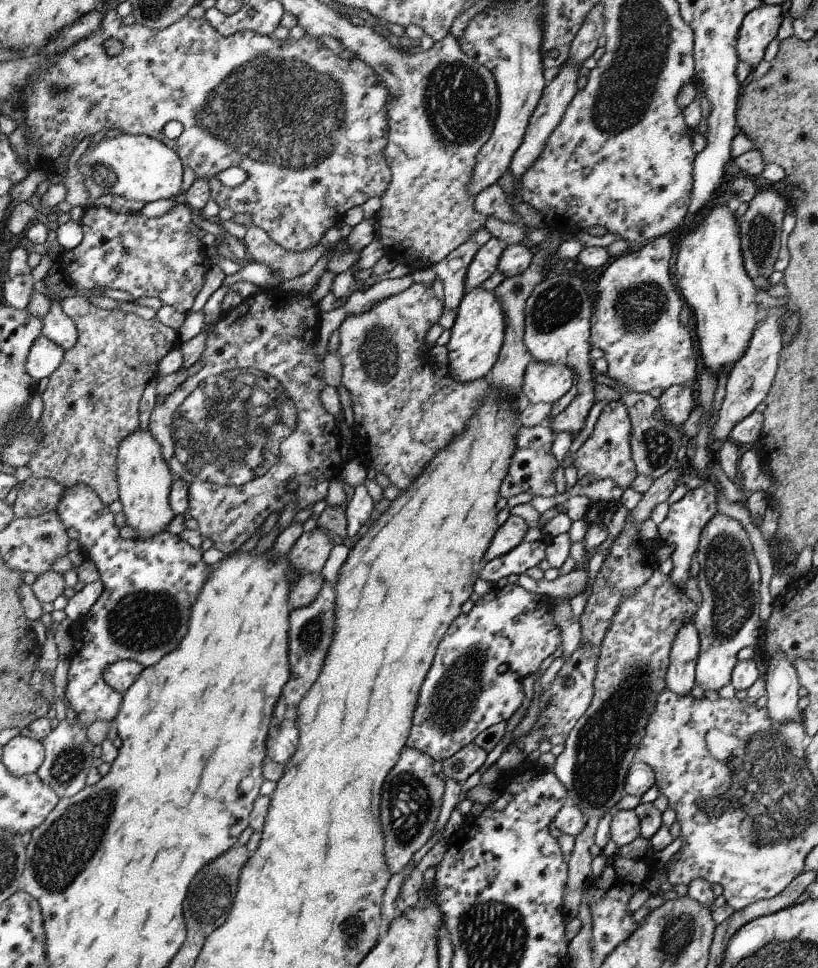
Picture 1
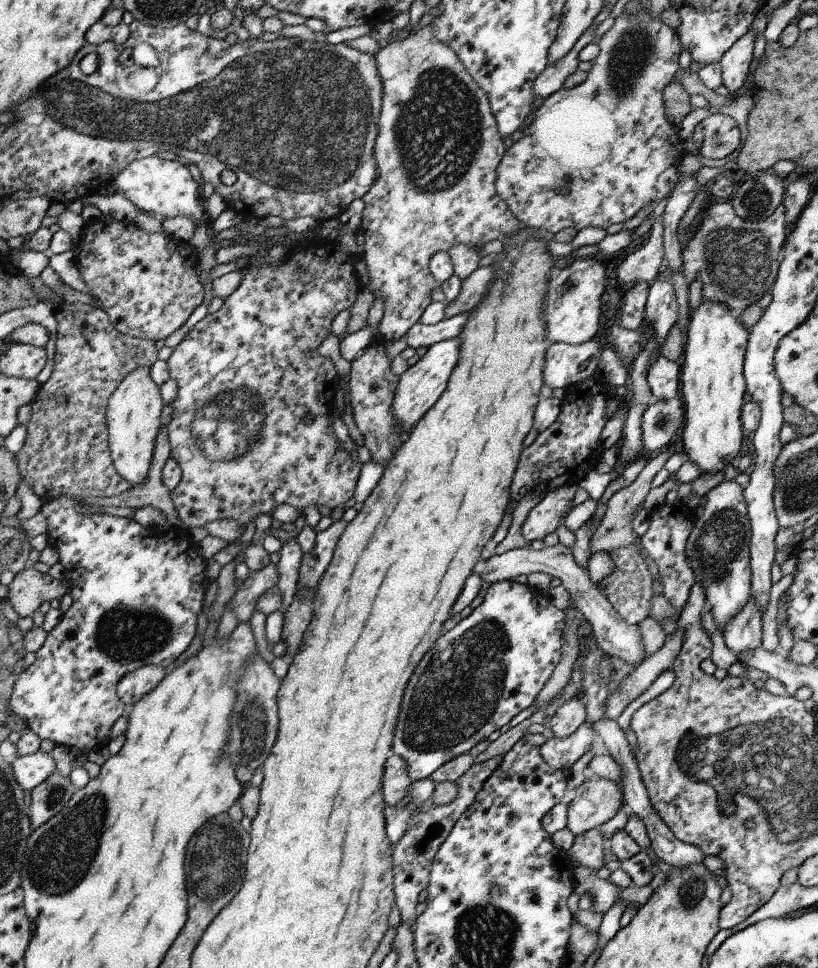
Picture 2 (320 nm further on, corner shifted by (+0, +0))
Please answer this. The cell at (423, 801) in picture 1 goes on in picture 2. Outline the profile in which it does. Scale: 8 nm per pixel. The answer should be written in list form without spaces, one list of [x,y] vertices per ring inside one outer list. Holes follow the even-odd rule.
[[[392,754],[384,764],[384,778],[382,778],[382,792],[384,802],[388,806],[398,804],[407,793],[408,786],[414,782],[407,771],[407,762],[401,757]]]

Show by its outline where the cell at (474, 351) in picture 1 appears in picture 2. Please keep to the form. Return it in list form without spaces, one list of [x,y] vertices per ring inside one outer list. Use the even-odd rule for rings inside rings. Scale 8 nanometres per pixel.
[[[458,336],[458,338],[446,339],[429,346],[421,352],[421,358],[418,362],[401,374],[392,412],[393,416],[400,421],[402,431],[412,430],[413,426],[432,410],[434,404],[445,392],[458,360],[460,360],[460,348],[462,348],[460,342]]]

